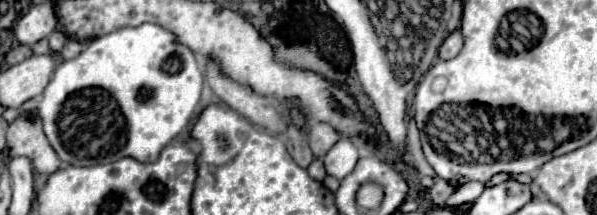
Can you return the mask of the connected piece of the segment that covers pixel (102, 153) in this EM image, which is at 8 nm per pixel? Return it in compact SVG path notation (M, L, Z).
M140 24L94 38L76 58L64 60L36 106L50 146L68 166L96 166L116 162L124 156L136 158L138 162L154 162L160 150L188 126L200 102L202 86L204 74L196 54L184 48L184 44L178 44L174 32L156 24Z

